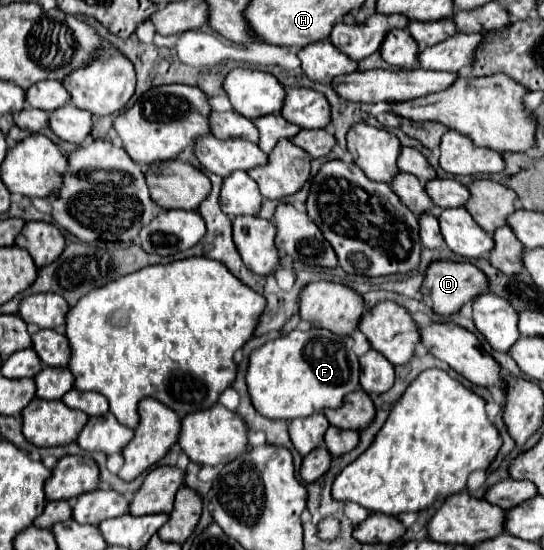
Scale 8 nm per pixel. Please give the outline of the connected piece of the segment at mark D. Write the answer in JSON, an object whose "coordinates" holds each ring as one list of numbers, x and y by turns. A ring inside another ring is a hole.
{"coordinates":[[437,260,431,262,421,284,423,296,429,296,439,316,451,316,465,302,471,302,487,288,487,276,469,262]]}

